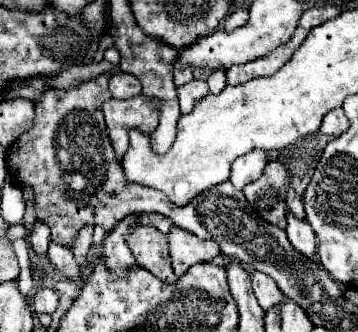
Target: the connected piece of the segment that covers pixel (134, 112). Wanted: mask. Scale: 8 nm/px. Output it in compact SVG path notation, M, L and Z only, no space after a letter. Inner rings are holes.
M143 93L133 99L109 99L103 103L103 115L109 137L117 157L123 157L129 145L129 129L137 127L143 133L153 133L159 123L161 101L145 97Z

